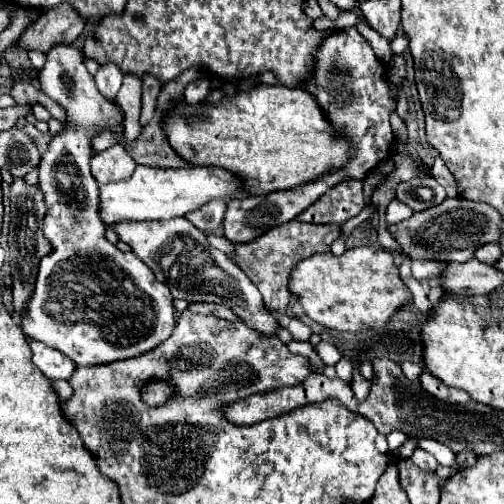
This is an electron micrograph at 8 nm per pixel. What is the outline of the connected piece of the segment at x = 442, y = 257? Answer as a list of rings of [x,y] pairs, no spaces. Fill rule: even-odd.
[[[464,197],[446,199],[440,205],[414,213],[410,219],[390,225],[390,235],[400,243],[404,253],[412,259],[436,259],[436,261],[470,261],[480,245],[500,241],[502,217],[492,205],[468,201]]]

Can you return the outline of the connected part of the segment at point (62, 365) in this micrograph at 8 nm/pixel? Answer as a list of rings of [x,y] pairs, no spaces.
[[[32,341],[30,343],[32,349],[32,361],[34,365],[48,377],[48,379],[64,379],[70,381],[72,373],[76,371],[76,365],[72,365],[72,361],[68,357],[64,357],[64,353],[60,353],[58,349],[52,349],[40,341]]]

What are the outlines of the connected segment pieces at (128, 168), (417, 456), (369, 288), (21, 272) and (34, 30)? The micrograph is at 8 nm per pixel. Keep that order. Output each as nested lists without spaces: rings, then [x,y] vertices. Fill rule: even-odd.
[[[114,145],[92,155],[90,167],[92,167],[92,175],[96,177],[96,181],[100,185],[106,185],[112,181],[128,179],[136,167],[136,161],[126,153],[122,145]]]
[[[416,449],[416,451],[412,453],[410,461],[412,461],[414,465],[418,465],[420,469],[424,469],[426,473],[434,473],[434,471],[436,471],[436,467],[438,467],[438,461],[436,461],[436,457],[434,457],[432,453],[424,451],[424,449]]]
[[[364,245],[348,249],[344,255],[334,257],[332,253],[318,253],[314,257],[308,257],[296,265],[292,271],[290,291],[300,297],[300,305],[304,307],[306,315],[318,323],[322,323],[326,329],[336,331],[366,331],[366,329],[384,329],[386,323],[414,297],[410,289],[400,279],[398,267],[394,265],[394,257],[390,251],[384,251],[376,245]]]
[[[14,177],[10,185],[10,233],[8,233],[8,249],[10,249],[10,267],[12,267],[12,303],[16,313],[24,313],[24,305],[28,305],[28,297],[32,295],[38,263],[50,251],[48,241],[42,235],[46,205],[40,193],[40,187],[30,187],[22,177]]]
[[[60,5],[56,9],[44,11],[24,33],[12,43],[20,51],[42,51],[46,53],[54,45],[70,45],[84,29],[84,19],[74,13],[72,7]],[[50,43],[50,45],[48,45]]]

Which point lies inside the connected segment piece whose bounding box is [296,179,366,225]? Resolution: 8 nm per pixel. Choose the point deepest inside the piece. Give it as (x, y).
(346, 199)

